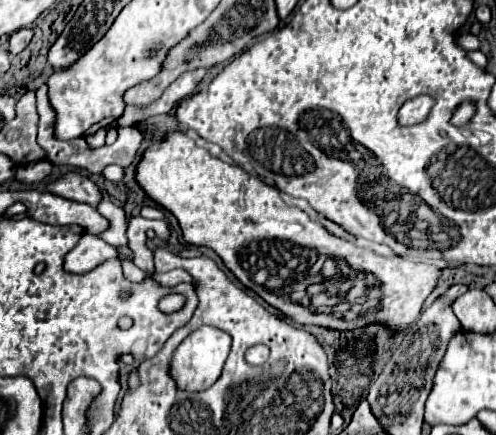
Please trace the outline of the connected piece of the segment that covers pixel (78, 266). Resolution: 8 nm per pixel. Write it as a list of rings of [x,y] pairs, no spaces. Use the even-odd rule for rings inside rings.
[[[85,233],[77,246],[67,254],[65,270],[83,274],[102,262],[118,256],[118,249],[109,245],[97,235]]]

